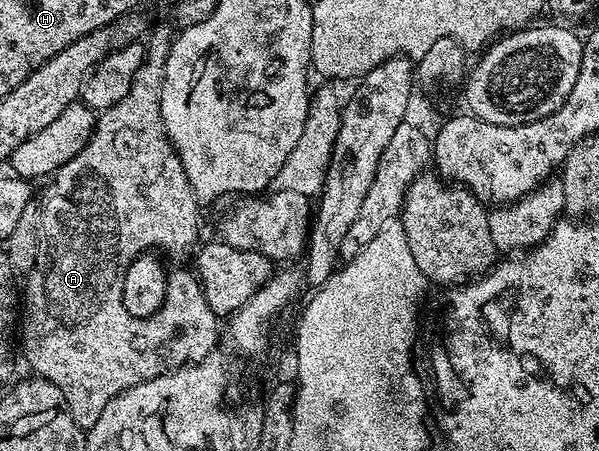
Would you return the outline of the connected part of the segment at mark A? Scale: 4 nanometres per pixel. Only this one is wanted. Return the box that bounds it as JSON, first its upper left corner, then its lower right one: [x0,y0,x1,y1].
[21,29,221,431]

